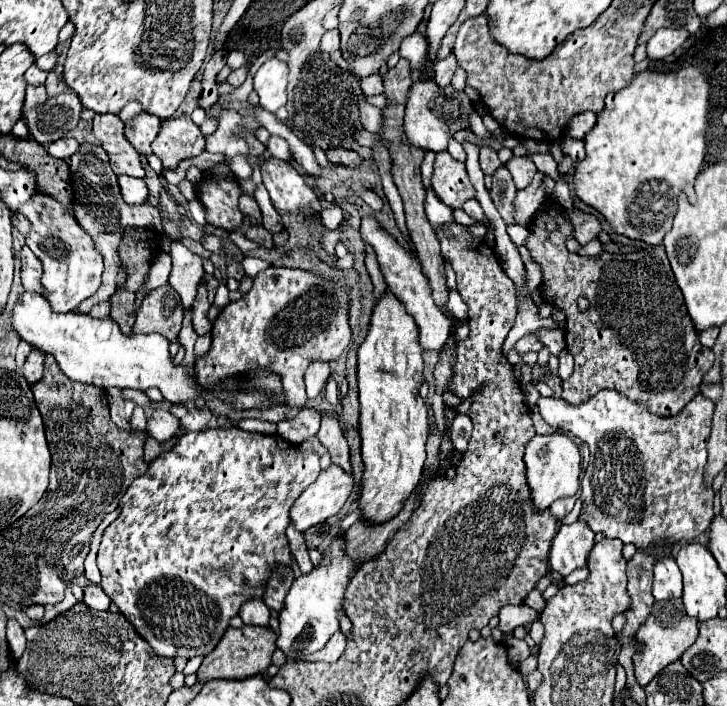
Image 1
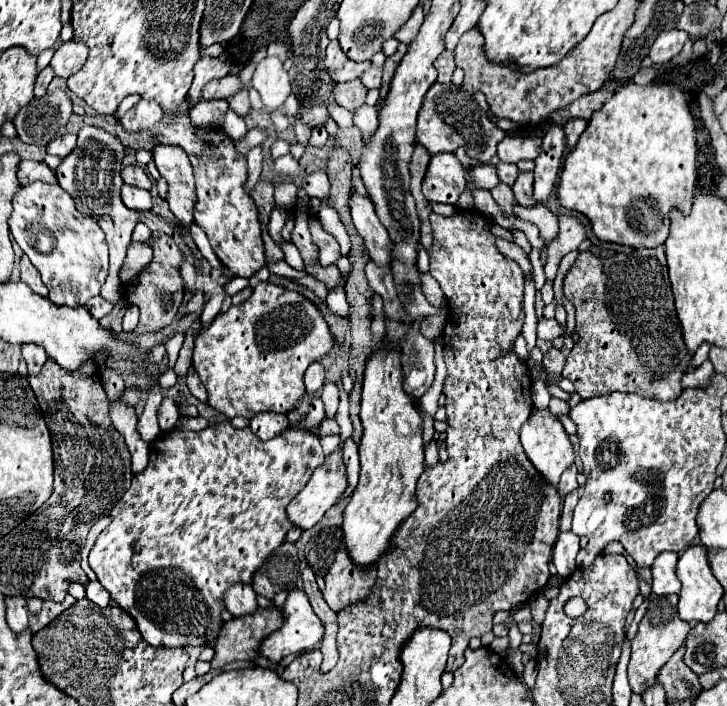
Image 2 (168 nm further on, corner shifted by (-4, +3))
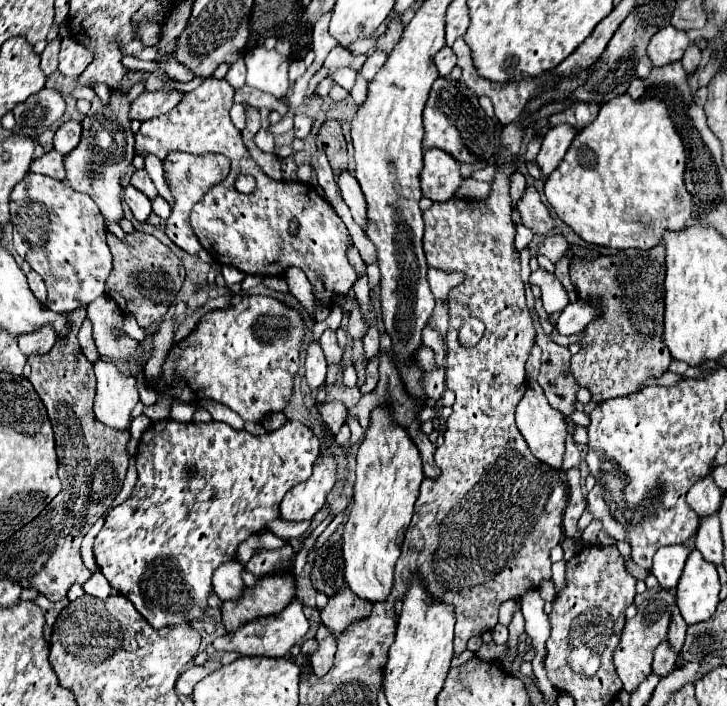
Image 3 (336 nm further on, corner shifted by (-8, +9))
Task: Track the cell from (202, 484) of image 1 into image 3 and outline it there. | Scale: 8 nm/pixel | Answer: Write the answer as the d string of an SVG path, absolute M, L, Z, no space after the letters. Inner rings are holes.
M164 419L164 421L156 421L152 423L140 437L140 445L138 445L138 453L136 453L136 469L138 469L138 481L136 487L132 491L132 495L128 497L128 501L124 501L122 505L118 505L116 509L112 509L104 521L102 531L98 533L96 541L94 541L94 555L98 561L100 571L104 573L104 577L108 579L108 583L112 585L112 589L116 589L118 593L122 593L124 597L128 597L134 607L138 609L138 613L144 615L146 621L150 621L150 625L154 629L160 627L168 627L168 625L178 625L182 621L192 623L194 619L202 619L208 607L208 593L212 591L212 573L216 567L220 567L222 563L234 559L238 545L258 533L260 529L266 527L266 523L278 519L278 505L282 501L282 497L286 495L286 491L302 481L306 481L312 475L312 465L320 455L320 439L300 421L286 421L278 431L272 433L264 433L262 437L252 437L246 431L234 431L232 427L224 425L224 423L178 423L172 419ZM188 465L194 465L196 473L188 475Z

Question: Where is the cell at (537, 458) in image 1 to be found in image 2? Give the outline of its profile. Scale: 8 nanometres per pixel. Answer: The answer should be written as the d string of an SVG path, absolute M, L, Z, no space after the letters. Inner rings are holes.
M534 411L530 415L530 421L526 425L522 425L520 429L520 441L522 441L522 447L528 455L528 459L532 461L532 465L540 471L540 475L550 483L550 485L558 485L560 481L560 475L574 465L574 447L570 443L570 437L568 433L564 431L562 423L548 411Z

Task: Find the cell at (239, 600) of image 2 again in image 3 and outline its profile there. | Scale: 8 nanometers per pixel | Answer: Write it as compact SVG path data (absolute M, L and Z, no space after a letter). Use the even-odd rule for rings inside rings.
M238 561L222 563L222 567L218 567L214 571L213 591L222 601L236 601L236 597L240 597L240 593L244 589L244 581L240 577L240 571L242 571L242 565Z

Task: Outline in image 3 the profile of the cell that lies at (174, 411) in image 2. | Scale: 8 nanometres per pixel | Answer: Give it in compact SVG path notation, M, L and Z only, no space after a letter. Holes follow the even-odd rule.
M160 397L156 405L152 405L152 407L144 407L144 415L150 417L152 421L162 421L162 419L170 417L170 405L172 405L170 399Z

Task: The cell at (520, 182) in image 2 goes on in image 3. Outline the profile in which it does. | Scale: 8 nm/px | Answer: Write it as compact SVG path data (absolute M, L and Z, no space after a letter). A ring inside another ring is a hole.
M528 187L524 197L518 203L518 213L522 225L532 229L534 235L546 235L554 229L554 219L548 213L548 207L540 201L540 195L534 187Z

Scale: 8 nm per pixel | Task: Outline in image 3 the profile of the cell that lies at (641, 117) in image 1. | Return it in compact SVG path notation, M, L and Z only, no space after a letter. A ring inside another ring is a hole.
M626 93L600 107L598 117L586 125L568 147L562 163L546 177L544 195L556 215L586 243L610 249L652 249L666 231L680 231L692 217L692 197L684 187L686 153L674 129L666 103L658 99L632 101Z

